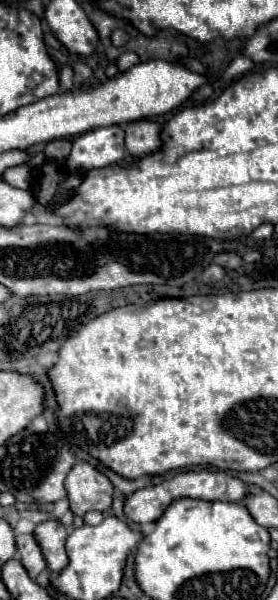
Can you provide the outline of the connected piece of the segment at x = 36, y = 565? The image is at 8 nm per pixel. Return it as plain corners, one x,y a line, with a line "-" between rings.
28,533
28,535
16,535
16,551
18,551
20,563
24,565
24,569
28,571
28,575
32,579
46,569
46,561
44,561
44,557
40,553
40,547
34,541
32,533

